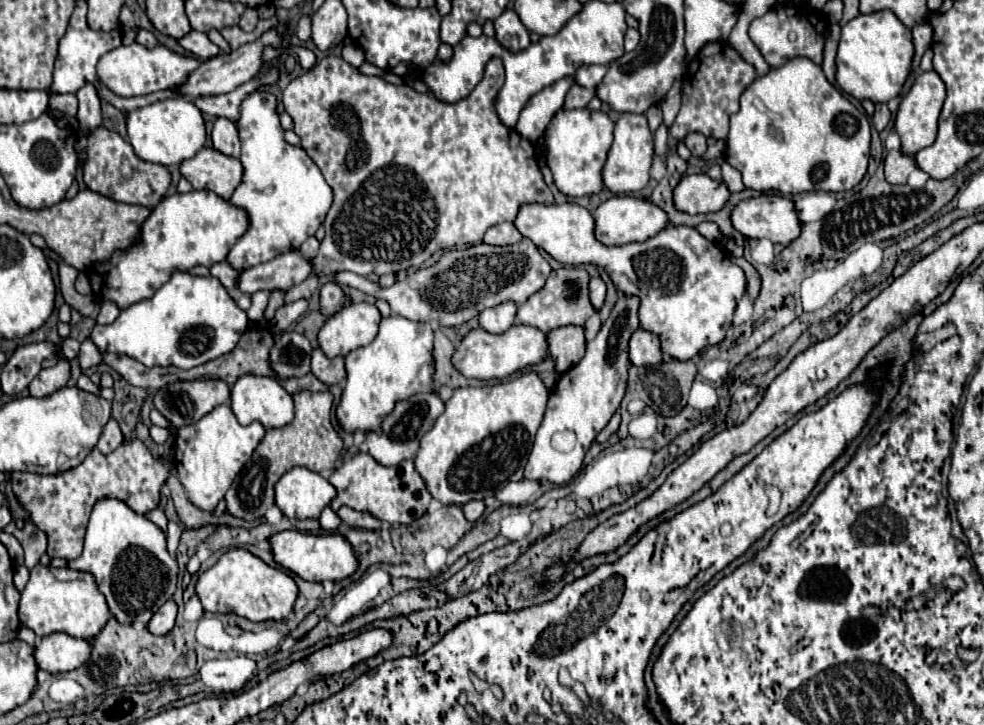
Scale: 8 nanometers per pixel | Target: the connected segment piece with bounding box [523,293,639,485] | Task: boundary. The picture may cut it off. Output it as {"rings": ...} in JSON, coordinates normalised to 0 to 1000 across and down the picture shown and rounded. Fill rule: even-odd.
{"rings":[[[629,404],[629,412],[619,434],[619,443],[615,443],[607,465],[597,473],[595,492],[570,517],[570,523],[558,545],[554,578],[546,594],[542,622],[532,650],[532,661],[558,663],[570,669],[578,666],[580,658],[588,650],[597,614],[619,583],[635,545],[637,512],[641,506],[637,473],[641,468],[641,459],[649,454],[647,426],[647,410],[637,410]]]}

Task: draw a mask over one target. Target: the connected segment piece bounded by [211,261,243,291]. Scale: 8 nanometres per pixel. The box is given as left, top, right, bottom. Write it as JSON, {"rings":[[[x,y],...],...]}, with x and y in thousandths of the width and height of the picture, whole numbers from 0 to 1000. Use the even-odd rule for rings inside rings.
{"rings":[[[231,360],[214,368],[214,379],[221,382],[221,385],[225,388],[225,393],[227,393],[229,399],[233,399],[233,401],[239,401],[239,399],[241,399],[241,388],[243,388],[245,377],[247,377],[245,371],[239,371],[239,368],[237,368],[235,363],[231,363]]]}

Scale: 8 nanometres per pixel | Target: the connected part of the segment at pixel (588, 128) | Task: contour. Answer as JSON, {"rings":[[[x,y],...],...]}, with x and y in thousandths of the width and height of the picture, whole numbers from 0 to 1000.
{"rings":[[[570,150],[556,175],[556,228],[562,239],[564,255],[578,272],[592,272],[609,266],[613,258],[613,228],[623,197],[623,167],[613,153]]]}

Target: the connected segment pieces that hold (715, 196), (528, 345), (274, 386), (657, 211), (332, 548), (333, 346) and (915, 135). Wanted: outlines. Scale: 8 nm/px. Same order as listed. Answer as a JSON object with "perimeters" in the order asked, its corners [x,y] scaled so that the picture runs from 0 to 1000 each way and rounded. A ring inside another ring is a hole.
{"perimeters":[[[[716,239],[696,241],[686,258],[686,286],[696,294],[723,294],[737,286],[743,263],[735,250],[727,250]]],[[[521,448],[515,459],[511,462],[501,462],[495,459],[493,454],[483,454],[471,470],[462,479],[462,492],[460,503],[473,517],[489,526],[499,526],[499,523],[513,523],[534,506],[550,501],[558,490],[558,473],[556,462],[544,451],[536,448]]],[[[247,517],[235,534],[235,564],[245,586],[253,586],[257,581],[263,581],[269,592],[279,592],[279,589],[290,589],[298,581],[298,548],[277,520]]],[[[621,272],[619,277],[615,277],[607,286],[603,299],[607,308],[605,327],[615,338],[633,338],[633,335],[658,332],[680,310],[680,299],[672,286],[664,283],[658,274],[647,274],[647,272]]],[[[286,732],[277,738],[273,746],[277,752],[279,774],[310,801],[318,801],[318,804],[349,801],[357,796],[365,782],[365,771],[357,749],[345,735],[318,738],[318,735],[306,735],[306,732]]],[[[357,418],[340,437],[332,440],[324,457],[324,476],[332,495],[375,476],[381,468],[387,432],[377,418]]],[[[938,98],[930,109],[926,126],[918,134],[912,161],[910,161],[910,181],[916,192],[916,208],[924,217],[930,217],[932,208],[944,203],[952,192],[952,164],[960,139],[960,117],[950,98]]]]}

